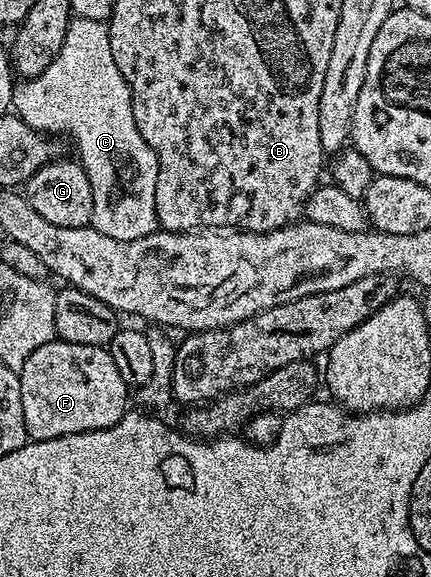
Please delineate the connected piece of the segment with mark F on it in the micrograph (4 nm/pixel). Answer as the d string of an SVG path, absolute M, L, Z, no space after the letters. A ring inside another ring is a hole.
M61 341L40 345L40 349L24 361L18 380L26 433L34 441L103 431L115 427L128 411L128 384L120 377L116 361L112 361L106 347Z

